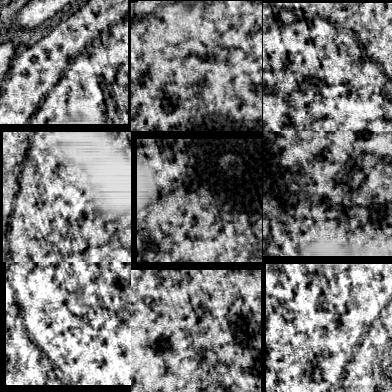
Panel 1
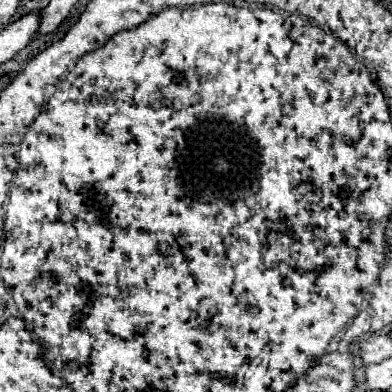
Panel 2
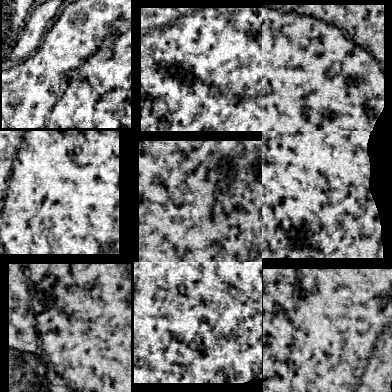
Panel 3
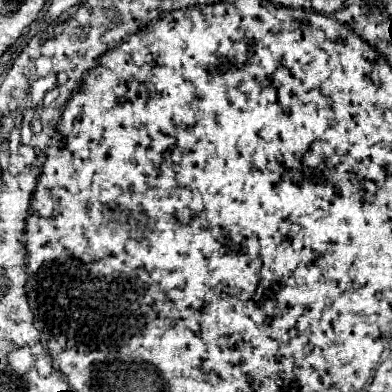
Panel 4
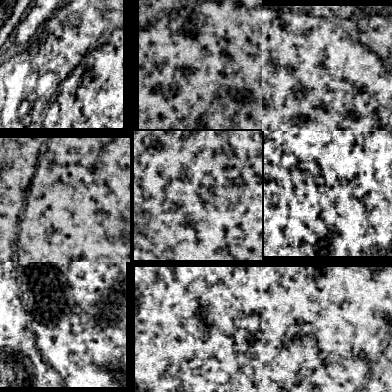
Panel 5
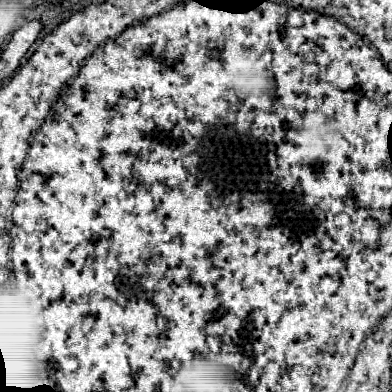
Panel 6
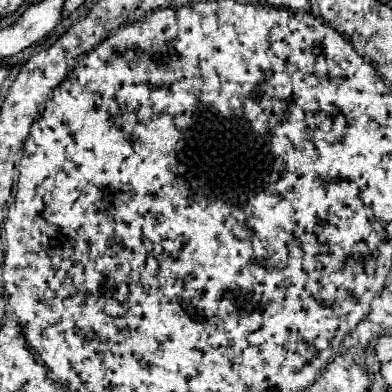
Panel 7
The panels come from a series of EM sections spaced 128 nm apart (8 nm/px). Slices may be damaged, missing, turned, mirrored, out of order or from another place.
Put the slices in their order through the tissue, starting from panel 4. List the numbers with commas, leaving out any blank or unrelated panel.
4, 5, 3, 6, 1, 7, 2

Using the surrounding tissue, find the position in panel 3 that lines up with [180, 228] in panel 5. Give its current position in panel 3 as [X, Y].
[185, 240]

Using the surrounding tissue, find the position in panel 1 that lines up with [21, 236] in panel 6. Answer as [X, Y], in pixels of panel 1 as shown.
[23, 237]

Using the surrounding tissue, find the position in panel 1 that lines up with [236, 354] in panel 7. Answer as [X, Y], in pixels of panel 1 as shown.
[235, 362]

